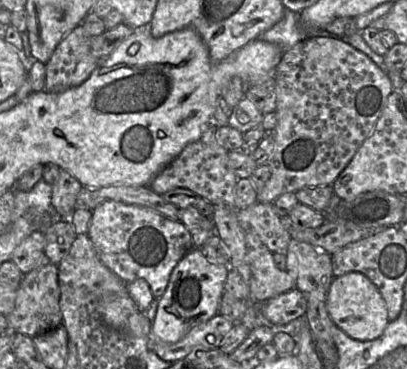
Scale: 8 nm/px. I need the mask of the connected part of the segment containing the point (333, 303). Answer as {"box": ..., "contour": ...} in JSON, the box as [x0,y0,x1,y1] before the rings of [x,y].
{"box":[326,272,389,341],"contour":[[[359,272],[333,278],[326,296],[326,308],[334,324],[349,337],[359,341],[377,339],[389,323],[386,303],[378,288]]]}

